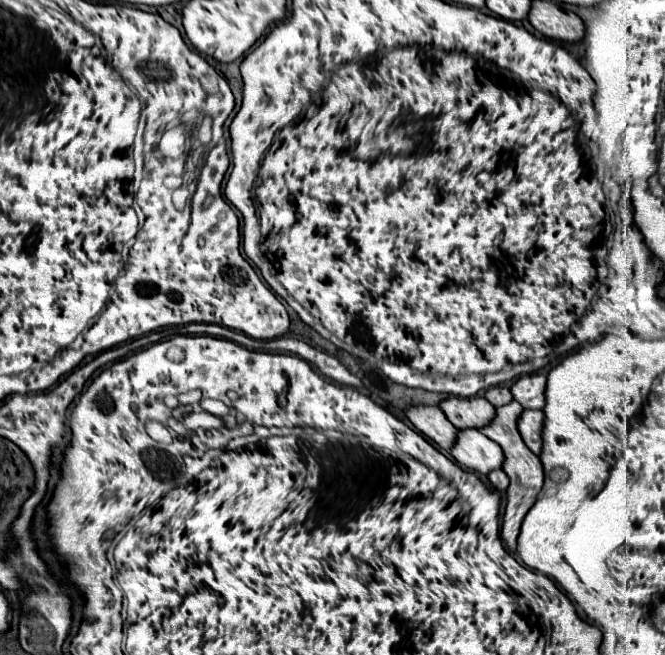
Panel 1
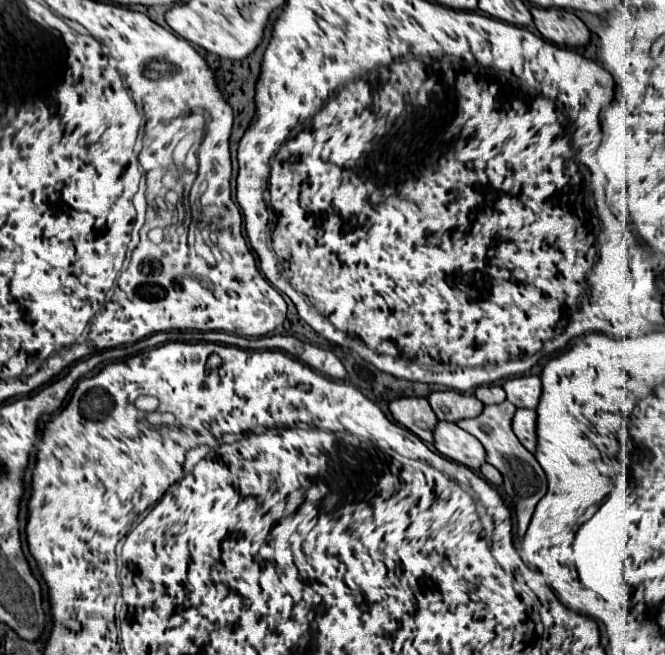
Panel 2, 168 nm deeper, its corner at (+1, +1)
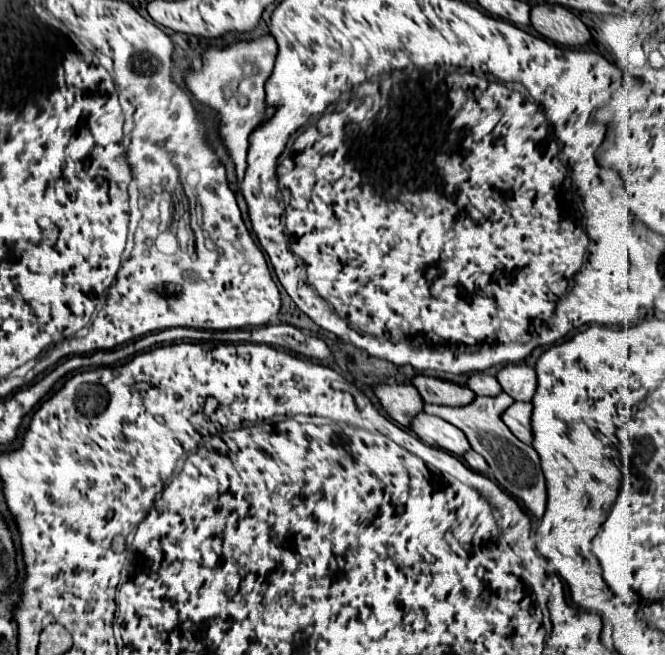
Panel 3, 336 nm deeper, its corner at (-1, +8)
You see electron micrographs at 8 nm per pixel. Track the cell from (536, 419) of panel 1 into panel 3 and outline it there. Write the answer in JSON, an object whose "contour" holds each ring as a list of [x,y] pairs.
{"contour":[[[513,403],[505,413],[503,421],[511,429],[511,433],[521,439],[523,443],[533,443],[533,431],[531,431],[531,413],[533,405],[531,403]]]}

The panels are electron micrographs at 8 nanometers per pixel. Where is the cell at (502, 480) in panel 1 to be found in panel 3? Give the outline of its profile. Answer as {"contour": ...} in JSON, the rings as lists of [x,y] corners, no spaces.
{"contour":[[[469,451],[469,453],[465,455],[465,461],[467,461],[467,465],[469,465],[471,469],[475,469],[475,471],[479,471],[479,473],[489,473],[489,465],[487,465],[487,461],[485,461],[483,457],[479,457],[479,453]]]}

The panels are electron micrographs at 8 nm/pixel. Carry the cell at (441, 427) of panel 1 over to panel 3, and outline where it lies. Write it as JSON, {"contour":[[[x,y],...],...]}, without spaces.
{"contour":[[[377,385],[375,395],[379,397],[387,415],[405,429],[411,427],[411,421],[423,411],[425,405],[423,397],[413,385]]]}

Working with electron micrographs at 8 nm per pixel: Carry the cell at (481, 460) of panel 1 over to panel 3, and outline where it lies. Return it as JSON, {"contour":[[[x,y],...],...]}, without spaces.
{"contour":[[[419,413],[419,417],[411,425],[413,433],[427,445],[439,447],[443,451],[455,453],[457,457],[463,457],[467,451],[471,451],[471,445],[467,441],[467,435],[457,429],[455,425],[427,413]]]}

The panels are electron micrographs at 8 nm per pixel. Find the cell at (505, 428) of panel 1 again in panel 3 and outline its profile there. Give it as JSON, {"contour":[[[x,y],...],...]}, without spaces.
{"contour":[[[499,393],[495,397],[477,397],[473,403],[465,405],[465,407],[441,407],[441,405],[425,405],[425,413],[429,415],[437,415],[445,421],[449,421],[451,425],[459,427],[465,431],[473,451],[477,451],[479,455],[483,455],[497,479],[497,483],[511,493],[513,497],[517,497],[519,501],[523,501],[523,505],[527,507],[527,511],[535,517],[541,519],[543,511],[545,511],[545,501],[547,501],[547,491],[545,491],[545,475],[541,471],[541,463],[539,463],[539,455],[531,445],[521,443],[511,431],[509,427],[503,423],[501,415],[507,407],[513,405],[513,399],[507,393]]]}

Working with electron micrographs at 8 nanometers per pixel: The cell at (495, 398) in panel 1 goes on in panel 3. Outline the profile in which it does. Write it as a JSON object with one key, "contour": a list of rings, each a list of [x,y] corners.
{"contour":[[[475,373],[469,377],[467,381],[467,387],[475,393],[475,395],[499,395],[503,389],[499,385],[499,381],[491,375],[485,375],[485,373]]]}

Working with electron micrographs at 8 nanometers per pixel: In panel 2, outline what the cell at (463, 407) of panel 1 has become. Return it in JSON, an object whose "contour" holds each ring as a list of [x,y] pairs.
{"contour":[[[455,390],[445,392],[431,392],[427,396],[437,420],[445,422],[457,422],[463,418],[475,418],[483,410],[483,402],[475,396],[465,396]]]}

